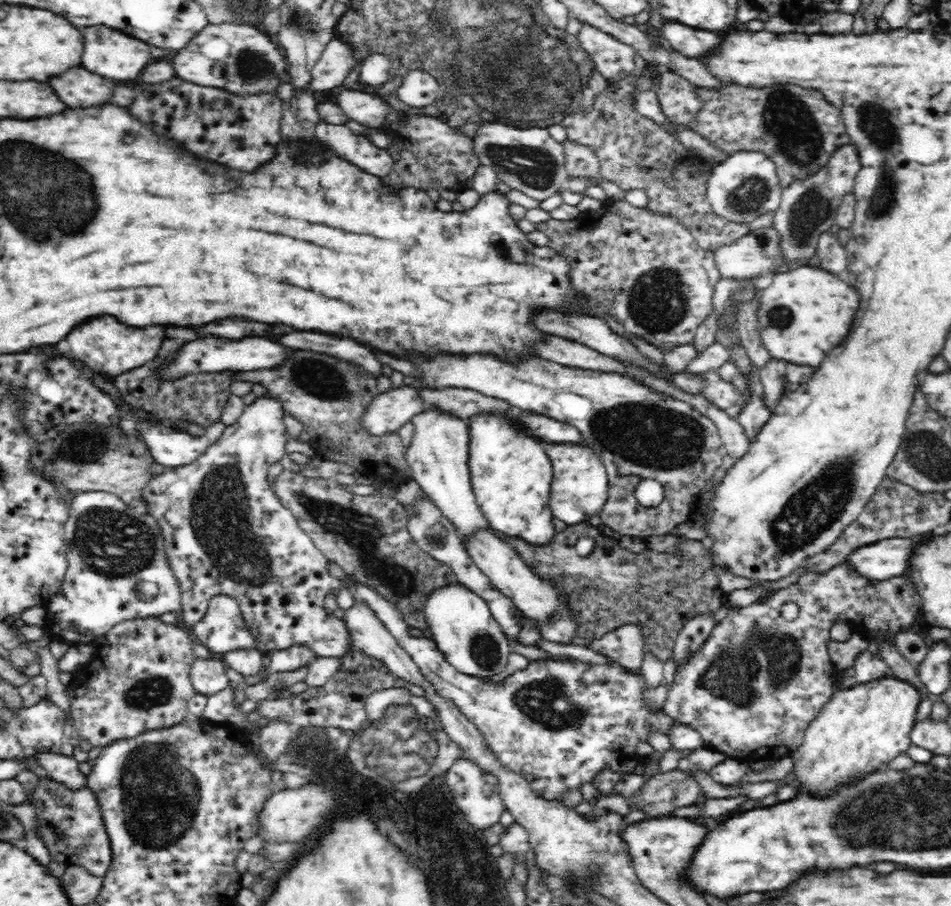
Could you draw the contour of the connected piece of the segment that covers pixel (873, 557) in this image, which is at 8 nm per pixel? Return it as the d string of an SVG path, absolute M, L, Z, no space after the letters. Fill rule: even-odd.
M934 534L918 538L886 538L858 548L848 559L862 576L881 582L906 574L912 564L910 558L922 544L930 542L930 538L934 538Z

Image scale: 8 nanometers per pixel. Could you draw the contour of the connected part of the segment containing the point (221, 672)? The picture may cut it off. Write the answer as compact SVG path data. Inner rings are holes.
M212 658L193 662L191 681L196 693L207 697L222 691L230 683L222 661Z

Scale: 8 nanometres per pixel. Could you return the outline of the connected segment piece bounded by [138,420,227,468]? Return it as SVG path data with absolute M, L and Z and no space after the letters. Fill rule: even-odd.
M221 420L213 423L206 438L192 438L182 432L175 432L162 426L138 425L142 429L144 439L154 455L154 459L165 468L194 464L211 444L222 437L226 424Z

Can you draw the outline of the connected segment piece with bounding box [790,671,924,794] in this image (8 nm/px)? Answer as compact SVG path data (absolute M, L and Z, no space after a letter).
M889 671L880 674L879 678L862 682L851 688L836 687L832 698L822 706L820 712L812 719L805 730L802 744L790 752L798 782L799 790L810 792L830 792L834 786L879 767L885 767L891 759L906 753L911 744L910 733L916 722L918 704L924 697L924 691L916 687L916 683L900 679L899 674Z

